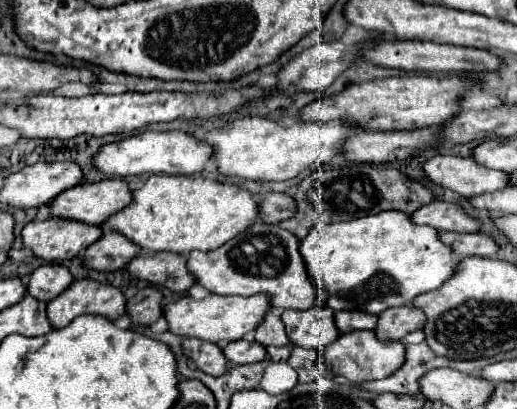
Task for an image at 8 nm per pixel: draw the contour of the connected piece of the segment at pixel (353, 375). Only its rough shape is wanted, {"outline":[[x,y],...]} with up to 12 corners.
{"outline":[[350,331],[320,363],[350,383],[386,379],[404,363],[400,341]]}

